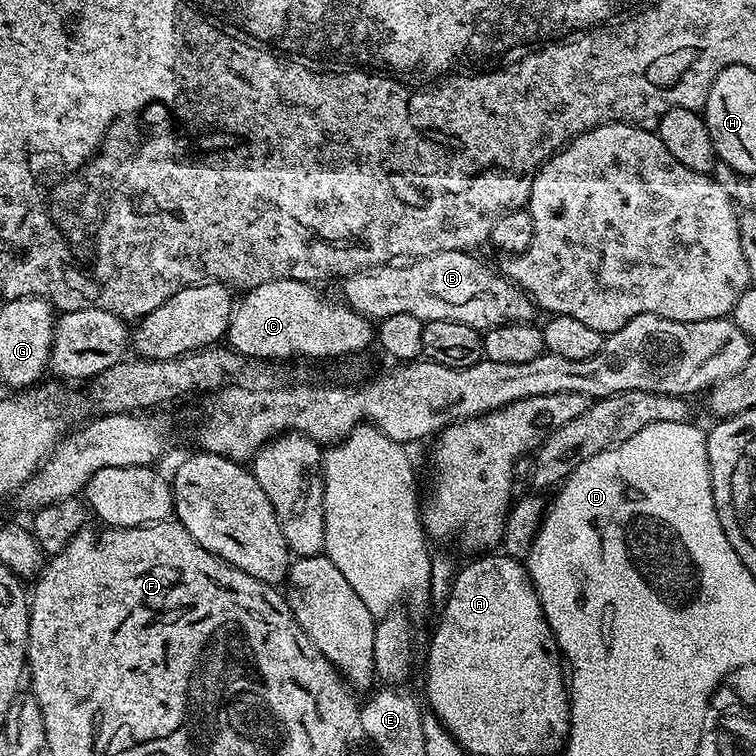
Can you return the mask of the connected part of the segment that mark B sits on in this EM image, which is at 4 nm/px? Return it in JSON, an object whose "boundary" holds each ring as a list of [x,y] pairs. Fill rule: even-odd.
{"boundary":[[[439,252],[438,254],[430,254],[429,256],[421,256],[419,258],[409,259],[407,262],[393,262],[387,266],[381,266],[371,269],[366,272],[357,272],[354,276],[349,276],[343,281],[344,284],[344,296],[343,299],[349,306],[356,312],[360,312],[366,317],[371,318],[373,321],[379,322],[385,320],[390,314],[414,314],[414,318],[423,320],[425,322],[430,320],[441,320],[442,322],[462,322],[466,326],[471,328],[479,328],[481,330],[487,330],[490,328],[497,328],[503,324],[519,324],[521,322],[528,322],[533,319],[532,312],[534,313],[534,305],[532,299],[529,298],[526,293],[513,284],[507,276],[501,274],[499,271],[491,272],[486,265],[480,260],[475,260],[475,255],[468,252]]]}

